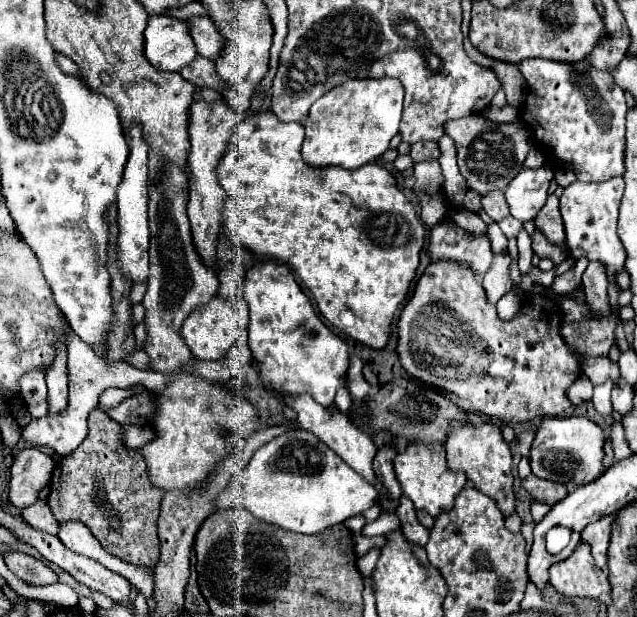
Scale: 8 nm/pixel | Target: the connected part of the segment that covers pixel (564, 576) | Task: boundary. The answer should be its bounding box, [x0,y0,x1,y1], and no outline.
[550,543,610,601]

